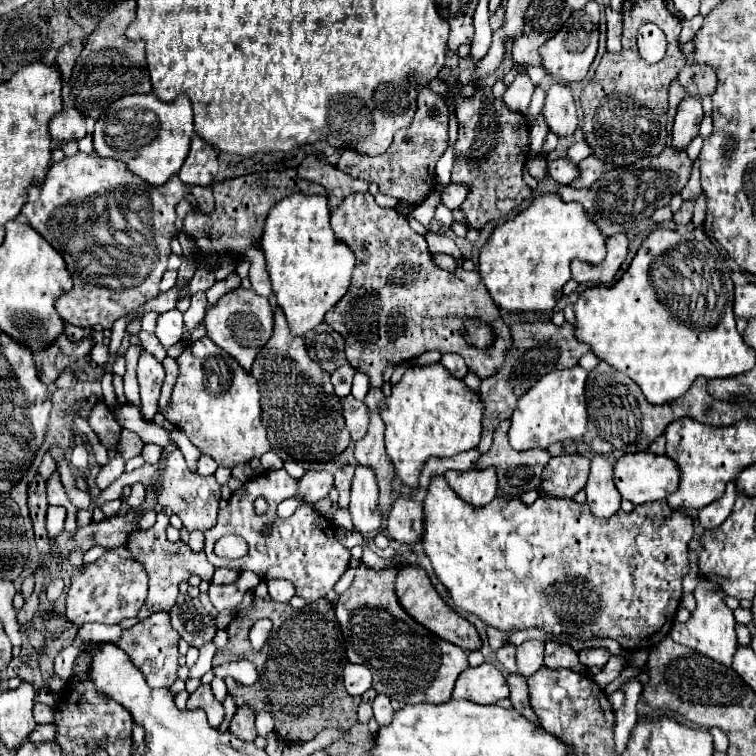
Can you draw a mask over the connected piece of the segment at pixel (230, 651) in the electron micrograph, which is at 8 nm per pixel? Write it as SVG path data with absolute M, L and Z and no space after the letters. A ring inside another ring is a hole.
M254 596L250 608L240 610L226 628L228 644L214 656L214 666L232 660L250 660L258 668L258 680L254 686L242 686L238 682L228 682L228 692L238 706L250 704L254 710L268 710L276 718L276 734L284 742L308 742L314 740L324 728L348 730L356 720L356 708L360 696L350 696L342 688L342 672L348 664L342 632L338 628L332 604L328 598L320 598L302 610L290 604L266 602ZM270 618L274 622L270 642L262 650L252 650L248 642L250 626L260 620Z

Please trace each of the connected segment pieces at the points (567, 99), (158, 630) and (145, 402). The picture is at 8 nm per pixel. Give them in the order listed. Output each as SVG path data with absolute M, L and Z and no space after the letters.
M552 84L546 92L546 104L542 110L548 128L556 136L570 136L578 128L578 112L572 92L566 84Z
M156 612L144 620L140 620L134 628L130 630L124 630L122 638L114 644L118 644L128 656L130 660L140 668L140 672L146 676L148 684L158 688L158 686L170 686L178 676L176 676L176 670L178 670L178 658L180 658L180 652L178 652L178 640L180 640L180 634L172 628L172 622L170 622L170 614L166 612Z
M144 352L138 360L138 382L140 382L140 414L146 422L154 422L158 412L160 386L164 382L164 368L152 354Z

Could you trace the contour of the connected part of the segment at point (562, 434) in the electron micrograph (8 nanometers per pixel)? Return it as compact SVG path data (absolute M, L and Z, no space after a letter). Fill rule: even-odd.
M574 366L570 370L554 370L542 376L542 380L538 380L538 384L530 388L530 392L522 396L522 400L518 400L518 406L510 418L510 446L514 450L530 450L548 448L550 444L560 440L580 440L588 424L584 396L586 376L588 372L582 366Z

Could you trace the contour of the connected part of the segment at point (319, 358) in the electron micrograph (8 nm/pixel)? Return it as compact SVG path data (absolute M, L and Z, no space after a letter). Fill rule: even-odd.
M326 322L312 328L304 338L306 338L306 348L310 358L322 364L326 372L334 372L336 368L346 364L344 338Z

